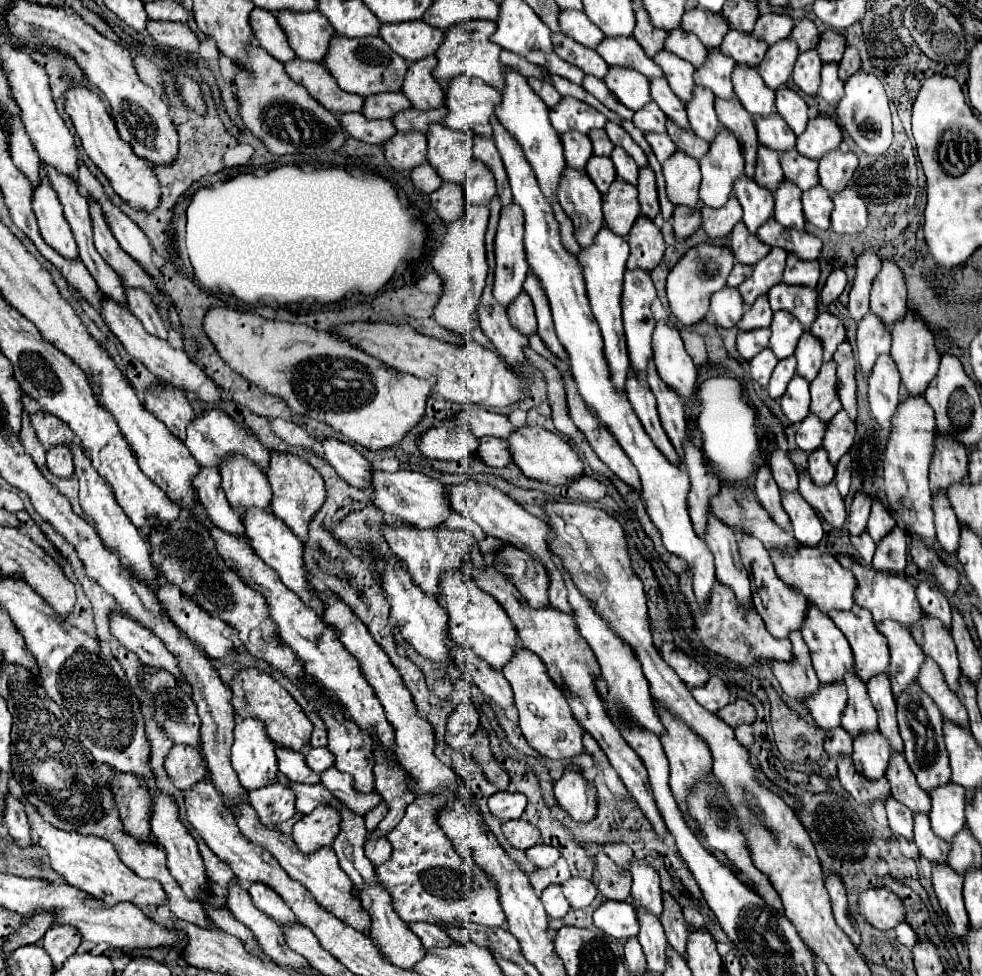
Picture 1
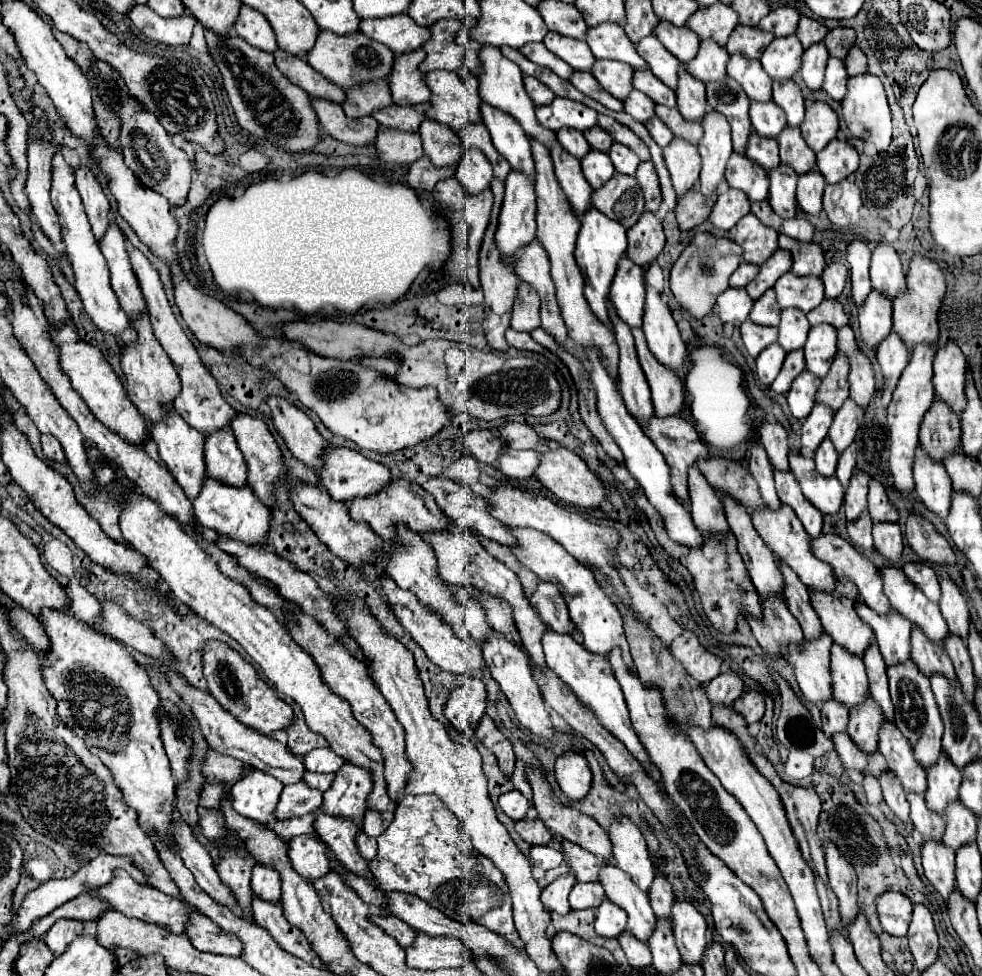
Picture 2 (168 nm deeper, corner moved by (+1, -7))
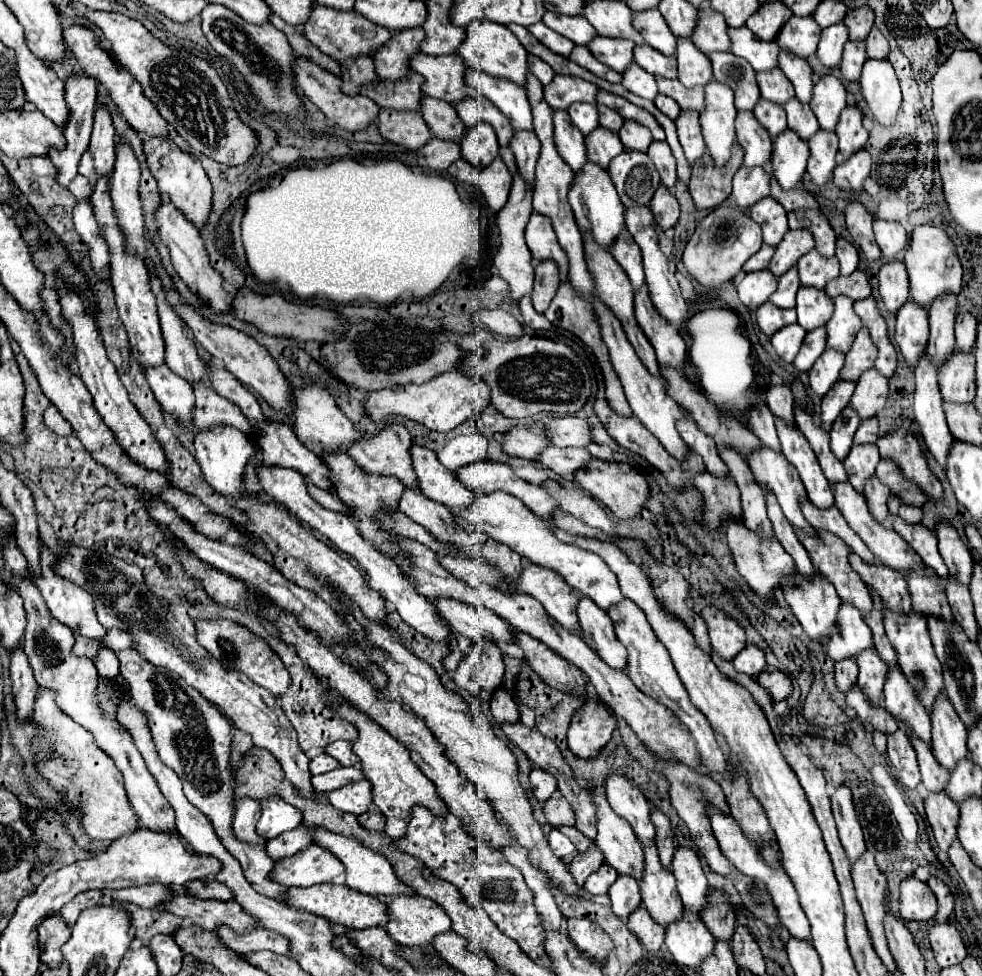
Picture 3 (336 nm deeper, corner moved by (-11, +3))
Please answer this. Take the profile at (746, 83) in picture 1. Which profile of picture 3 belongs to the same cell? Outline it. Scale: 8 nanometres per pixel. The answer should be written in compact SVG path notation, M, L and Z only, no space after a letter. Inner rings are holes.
M728 27L728 35L732 43L730 53L746 59L754 67L754 71L770 71L778 65L776 41L760 41L748 27Z

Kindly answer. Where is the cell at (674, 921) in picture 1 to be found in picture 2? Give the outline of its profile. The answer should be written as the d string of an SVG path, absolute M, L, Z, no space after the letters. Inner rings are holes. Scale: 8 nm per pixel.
M656 869L656 879L650 889L650 905L658 919L672 921L672 905L674 905L674 893L672 885L666 881L666 877Z

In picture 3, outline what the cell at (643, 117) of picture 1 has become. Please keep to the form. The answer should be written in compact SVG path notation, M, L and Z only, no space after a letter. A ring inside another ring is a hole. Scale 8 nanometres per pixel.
M636 63L628 65L628 71L622 73L622 85L628 91L632 91L632 93L636 93L636 95L640 95L644 99L654 99L658 95L654 77Z

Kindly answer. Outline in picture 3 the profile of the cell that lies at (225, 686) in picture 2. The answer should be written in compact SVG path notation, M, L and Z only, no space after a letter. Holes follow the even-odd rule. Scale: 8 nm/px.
M200 619L194 625L196 625L196 641L214 657L218 657L226 669L234 669L248 675L256 685L268 689L276 697L280 697L290 687L290 673L262 637L250 633L246 627L228 619L212 619L212 621Z

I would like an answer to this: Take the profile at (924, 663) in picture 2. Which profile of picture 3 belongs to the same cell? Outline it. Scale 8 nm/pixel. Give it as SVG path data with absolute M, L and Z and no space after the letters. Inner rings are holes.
M924 567L924 573L906 573L906 581L912 597L912 607L916 611L922 611L924 615L934 613L936 617L952 619L946 591L936 585L936 581L942 581L940 577L936 577L936 571Z

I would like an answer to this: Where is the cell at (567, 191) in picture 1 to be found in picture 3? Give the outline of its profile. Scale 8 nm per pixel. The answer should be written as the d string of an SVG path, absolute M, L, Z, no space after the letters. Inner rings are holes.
M558 109L554 111L554 143L564 157L564 161L572 167L572 171L582 169L582 165L588 161L586 159L586 147L584 147L584 135L576 125L570 123L568 111Z

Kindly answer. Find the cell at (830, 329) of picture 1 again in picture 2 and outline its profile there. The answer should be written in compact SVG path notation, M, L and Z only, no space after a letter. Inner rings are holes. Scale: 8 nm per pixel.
M824 299L824 303L820 307L816 307L816 309L812 309L806 317L808 317L812 327L816 327L820 323L828 323L834 329L840 329L840 327L844 327L848 323L848 315L844 313L842 305L836 299Z

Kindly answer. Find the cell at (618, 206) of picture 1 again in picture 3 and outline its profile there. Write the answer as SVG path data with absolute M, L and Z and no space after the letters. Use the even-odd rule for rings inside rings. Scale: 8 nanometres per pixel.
M630 149L622 151L610 161L608 173L626 207L648 205L660 185L660 177L652 165L652 159L646 153L636 153Z

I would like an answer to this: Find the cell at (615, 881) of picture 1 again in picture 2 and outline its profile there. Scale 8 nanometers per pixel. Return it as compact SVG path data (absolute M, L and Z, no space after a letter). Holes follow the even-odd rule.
M562 841L562 845L578 881L600 881L600 867L604 863L602 859L584 851L582 847L576 847L574 843Z

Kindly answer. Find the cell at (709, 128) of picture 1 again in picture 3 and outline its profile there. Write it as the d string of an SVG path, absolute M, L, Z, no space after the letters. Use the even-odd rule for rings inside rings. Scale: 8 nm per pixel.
M676 39L676 57L678 57L678 81L686 87L706 85L712 79L712 63L704 53L696 49L692 41Z

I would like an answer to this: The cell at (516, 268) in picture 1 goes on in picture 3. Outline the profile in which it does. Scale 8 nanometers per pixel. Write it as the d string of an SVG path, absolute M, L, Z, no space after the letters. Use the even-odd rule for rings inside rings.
M520 129L514 131L510 149L514 151L514 157L516 157L522 177L528 183L534 183L534 167L536 167L538 155L540 155L540 141L538 141L536 133L534 131L520 131Z

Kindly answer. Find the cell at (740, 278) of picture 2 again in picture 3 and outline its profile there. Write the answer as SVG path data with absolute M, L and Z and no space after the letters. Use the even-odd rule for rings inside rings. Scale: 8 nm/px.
M762 245L760 251L756 255L752 255L746 263L744 263L744 271L750 273L750 271L762 271L768 267L770 259L774 255L774 247L772 245Z

